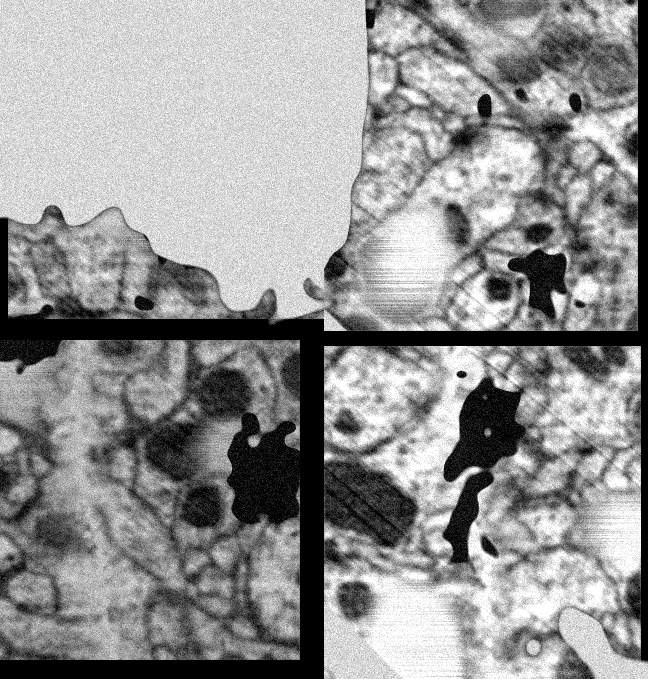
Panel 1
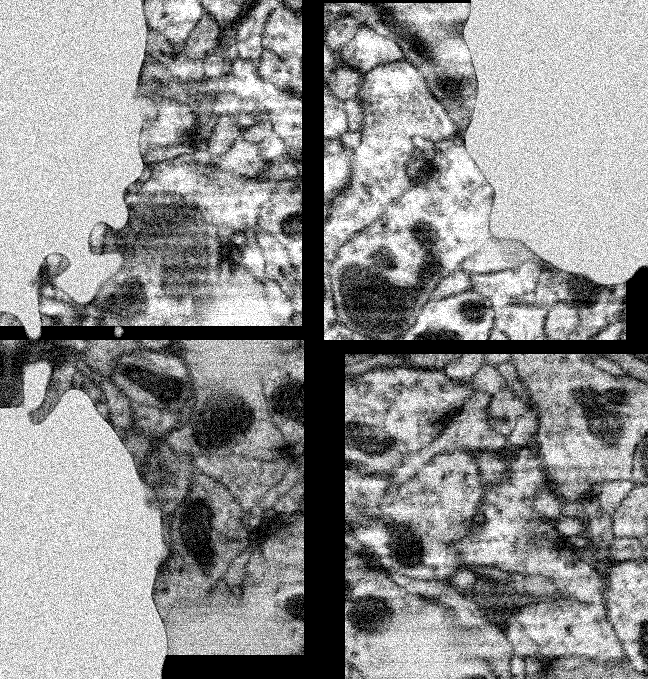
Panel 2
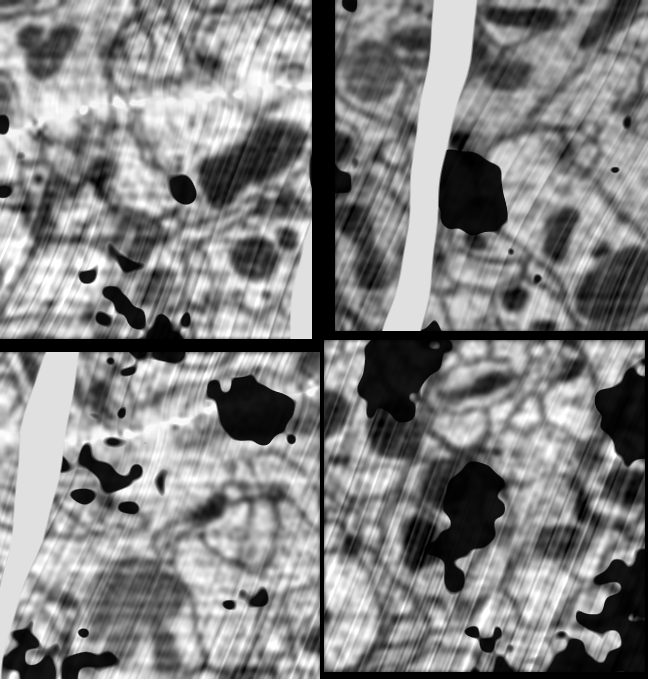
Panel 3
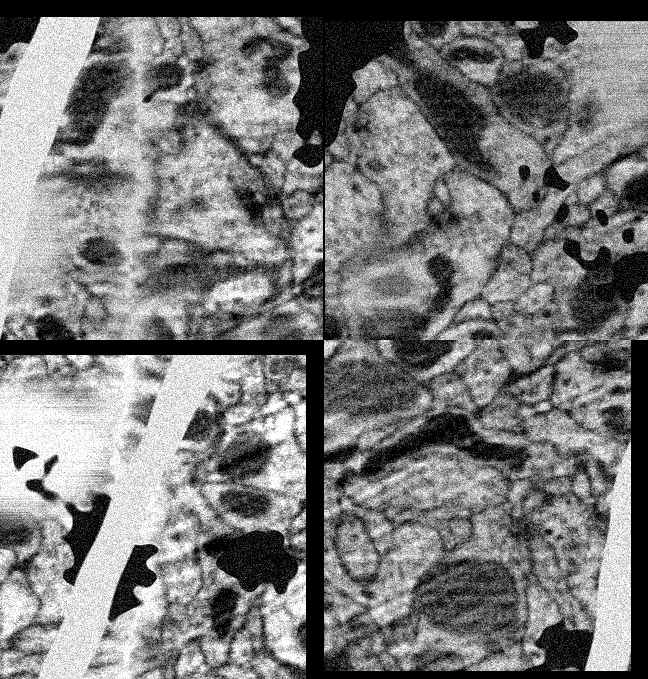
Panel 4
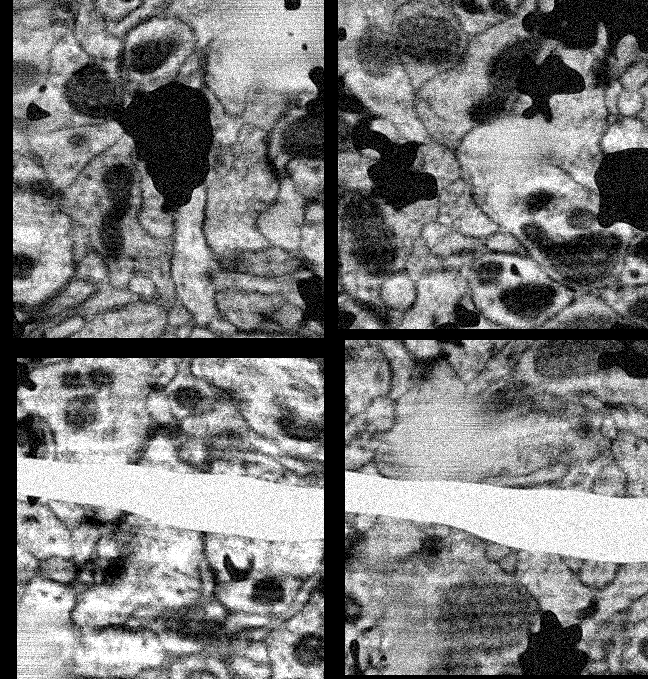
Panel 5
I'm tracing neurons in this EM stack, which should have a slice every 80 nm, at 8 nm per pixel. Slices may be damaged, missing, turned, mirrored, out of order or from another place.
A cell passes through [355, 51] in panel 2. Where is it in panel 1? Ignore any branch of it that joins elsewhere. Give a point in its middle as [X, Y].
[394, 29]

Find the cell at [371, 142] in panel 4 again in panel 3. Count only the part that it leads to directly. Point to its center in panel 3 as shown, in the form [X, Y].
[637, 173]

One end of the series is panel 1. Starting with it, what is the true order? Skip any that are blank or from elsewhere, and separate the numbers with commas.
1, 3, 2, 5, 4

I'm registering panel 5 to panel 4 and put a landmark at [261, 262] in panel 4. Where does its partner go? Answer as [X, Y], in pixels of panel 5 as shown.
[104, 626]

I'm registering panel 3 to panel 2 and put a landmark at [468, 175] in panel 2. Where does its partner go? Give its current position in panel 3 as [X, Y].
[524, 165]

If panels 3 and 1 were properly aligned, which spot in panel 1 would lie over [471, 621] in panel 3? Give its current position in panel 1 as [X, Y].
[158, 581]

